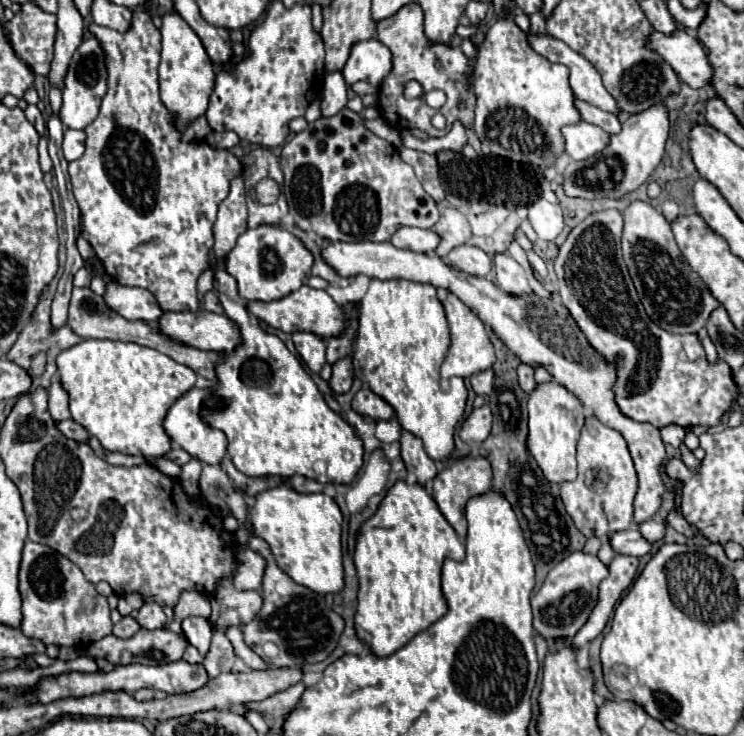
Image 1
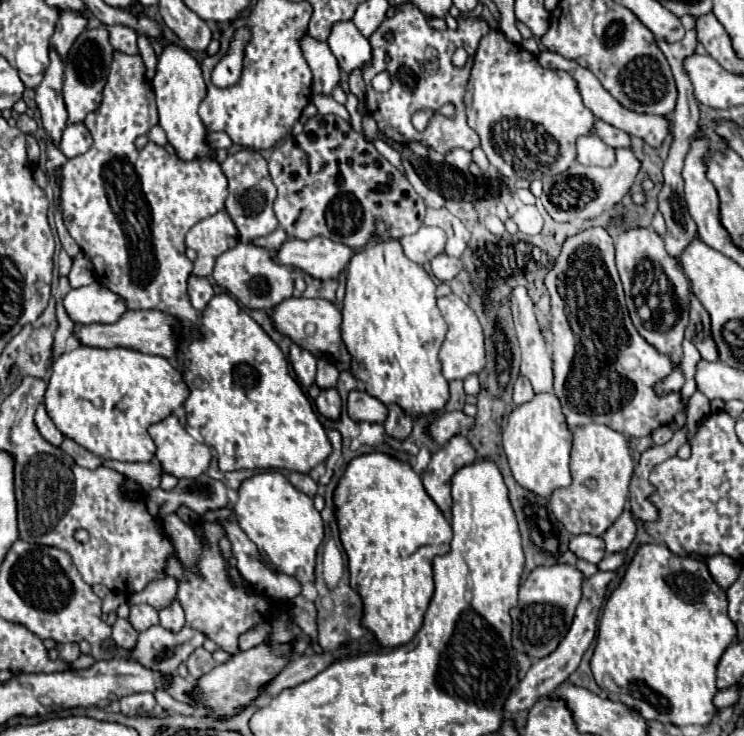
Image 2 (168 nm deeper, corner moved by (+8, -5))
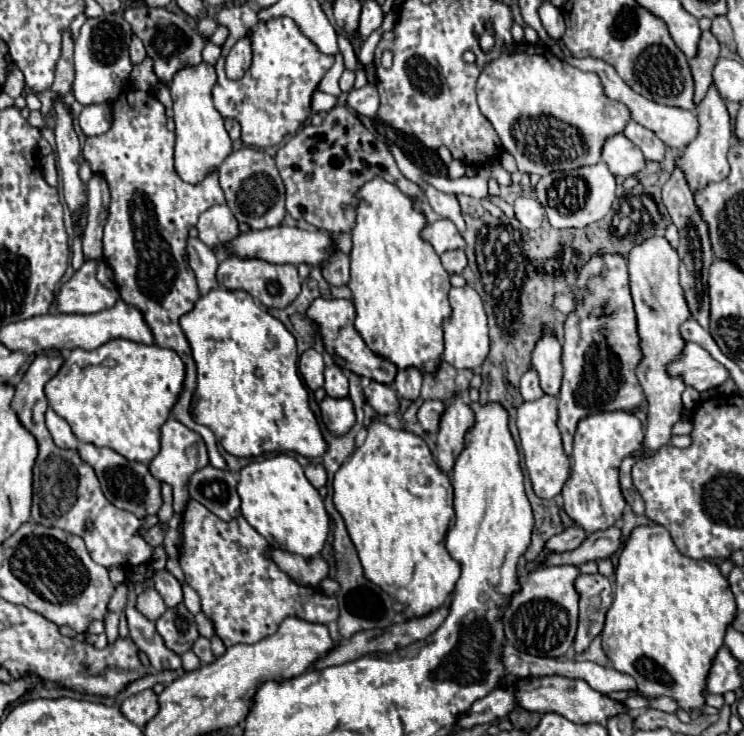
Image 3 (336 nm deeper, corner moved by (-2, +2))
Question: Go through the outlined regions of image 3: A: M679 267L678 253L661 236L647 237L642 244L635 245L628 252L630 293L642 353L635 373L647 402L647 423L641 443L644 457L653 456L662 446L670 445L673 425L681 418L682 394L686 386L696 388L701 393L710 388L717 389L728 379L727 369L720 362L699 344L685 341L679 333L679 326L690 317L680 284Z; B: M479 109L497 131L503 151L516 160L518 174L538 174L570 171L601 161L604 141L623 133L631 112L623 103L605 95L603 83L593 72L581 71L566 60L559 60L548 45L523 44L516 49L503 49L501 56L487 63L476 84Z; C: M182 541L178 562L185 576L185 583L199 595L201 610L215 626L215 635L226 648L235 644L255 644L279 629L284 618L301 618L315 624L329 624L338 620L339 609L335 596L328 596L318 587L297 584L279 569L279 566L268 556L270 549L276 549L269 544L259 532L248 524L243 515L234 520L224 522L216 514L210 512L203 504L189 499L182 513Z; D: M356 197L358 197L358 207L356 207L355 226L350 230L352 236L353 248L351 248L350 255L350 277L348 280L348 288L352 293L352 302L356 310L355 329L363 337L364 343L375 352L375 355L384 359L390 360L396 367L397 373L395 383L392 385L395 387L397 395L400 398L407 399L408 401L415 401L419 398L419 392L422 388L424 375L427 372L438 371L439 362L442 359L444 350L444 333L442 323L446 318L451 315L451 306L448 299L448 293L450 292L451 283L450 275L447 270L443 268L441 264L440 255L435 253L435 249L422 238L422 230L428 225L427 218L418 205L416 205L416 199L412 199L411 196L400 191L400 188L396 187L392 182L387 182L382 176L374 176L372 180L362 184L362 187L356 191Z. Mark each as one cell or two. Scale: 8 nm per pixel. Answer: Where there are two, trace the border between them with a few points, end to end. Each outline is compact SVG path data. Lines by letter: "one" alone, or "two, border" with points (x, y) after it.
A: two, border (686, 341), (678, 357), (666, 366), (666, 371), (670, 375), (678, 376), (686, 385)
B: one
C: one
D: two, border (397, 371), (413, 366), (417, 367), (424, 374)

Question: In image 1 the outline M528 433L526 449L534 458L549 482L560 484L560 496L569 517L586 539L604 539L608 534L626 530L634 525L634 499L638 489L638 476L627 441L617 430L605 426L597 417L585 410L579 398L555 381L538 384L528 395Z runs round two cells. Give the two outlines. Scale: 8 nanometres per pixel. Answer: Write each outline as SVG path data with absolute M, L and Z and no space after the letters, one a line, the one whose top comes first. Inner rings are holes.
M555 381L538 384L528 398L527 452L537 462L549 482L561 484L576 480L576 446L586 420L584 404L573 392Z
M585 412L586 420L581 430L576 446L576 461L578 465L577 479L560 484L560 496L569 517L577 530L586 539L593 537L604 539L608 534L626 530L634 525L634 499L638 489L638 476L630 454L627 441L617 430L605 426L592 412Z

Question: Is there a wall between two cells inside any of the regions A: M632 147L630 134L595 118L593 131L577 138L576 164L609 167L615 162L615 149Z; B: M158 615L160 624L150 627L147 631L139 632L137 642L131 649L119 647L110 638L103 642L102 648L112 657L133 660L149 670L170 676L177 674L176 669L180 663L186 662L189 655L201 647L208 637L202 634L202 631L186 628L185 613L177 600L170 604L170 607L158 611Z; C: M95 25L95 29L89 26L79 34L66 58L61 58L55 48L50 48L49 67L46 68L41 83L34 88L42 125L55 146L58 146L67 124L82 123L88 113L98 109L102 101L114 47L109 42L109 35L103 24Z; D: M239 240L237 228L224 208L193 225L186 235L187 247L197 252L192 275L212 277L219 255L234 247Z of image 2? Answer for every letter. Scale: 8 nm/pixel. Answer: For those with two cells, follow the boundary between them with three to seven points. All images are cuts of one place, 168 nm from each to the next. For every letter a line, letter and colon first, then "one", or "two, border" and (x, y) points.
A: two, border (592, 131), (603, 141), (614, 149)
B: two, border (159, 624), (173, 631), (185, 628)
C: two, border (64, 58), (61, 95), (68, 123)
D: one

